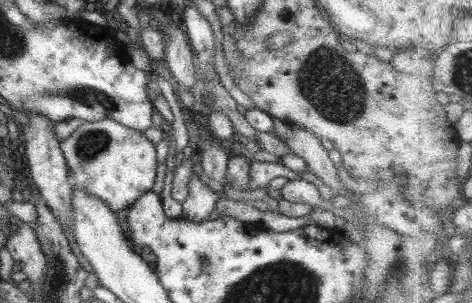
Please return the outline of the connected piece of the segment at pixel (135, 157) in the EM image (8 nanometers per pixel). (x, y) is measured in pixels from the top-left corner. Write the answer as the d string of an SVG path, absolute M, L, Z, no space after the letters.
M112 119L82 121L68 138L59 142L68 177L76 188L102 200L110 212L120 212L151 190L157 167L154 146L142 132L125 128Z

